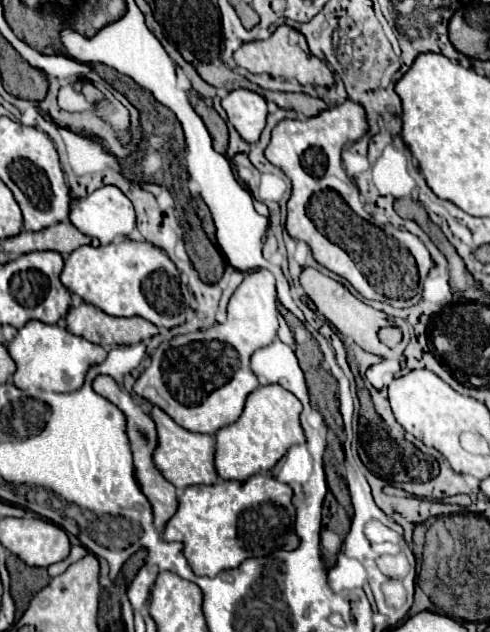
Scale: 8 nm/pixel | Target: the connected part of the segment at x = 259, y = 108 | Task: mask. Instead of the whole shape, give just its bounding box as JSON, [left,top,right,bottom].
[221,89,267,143]

